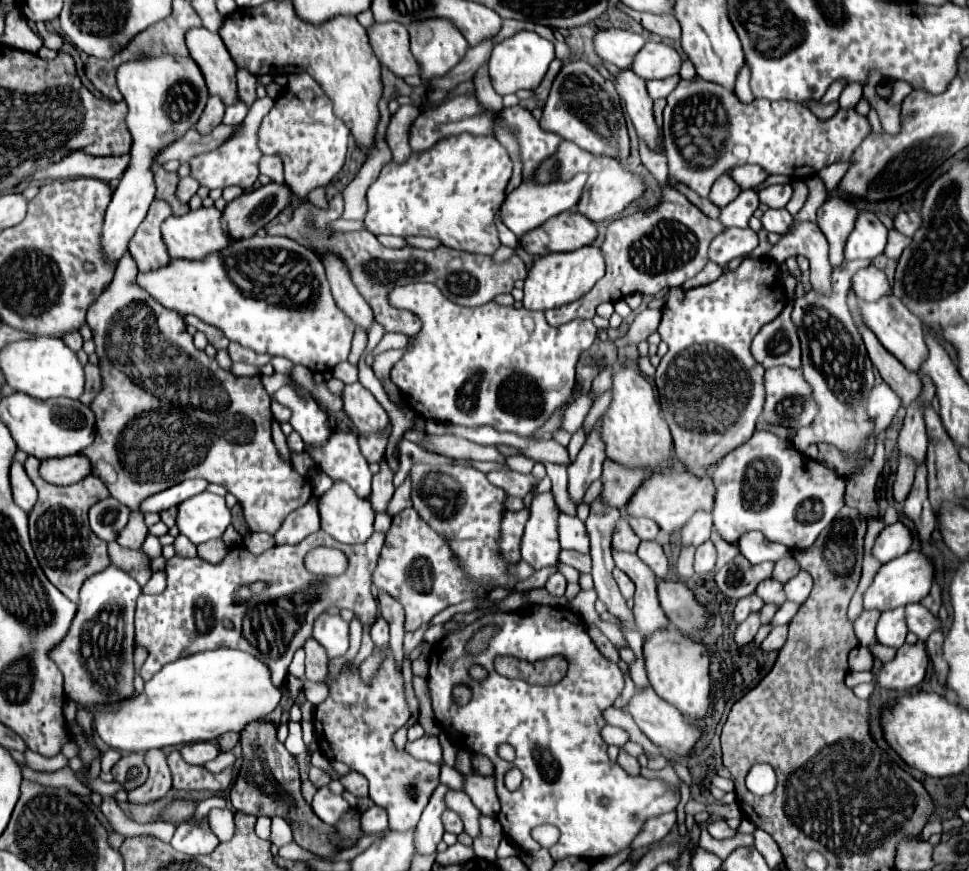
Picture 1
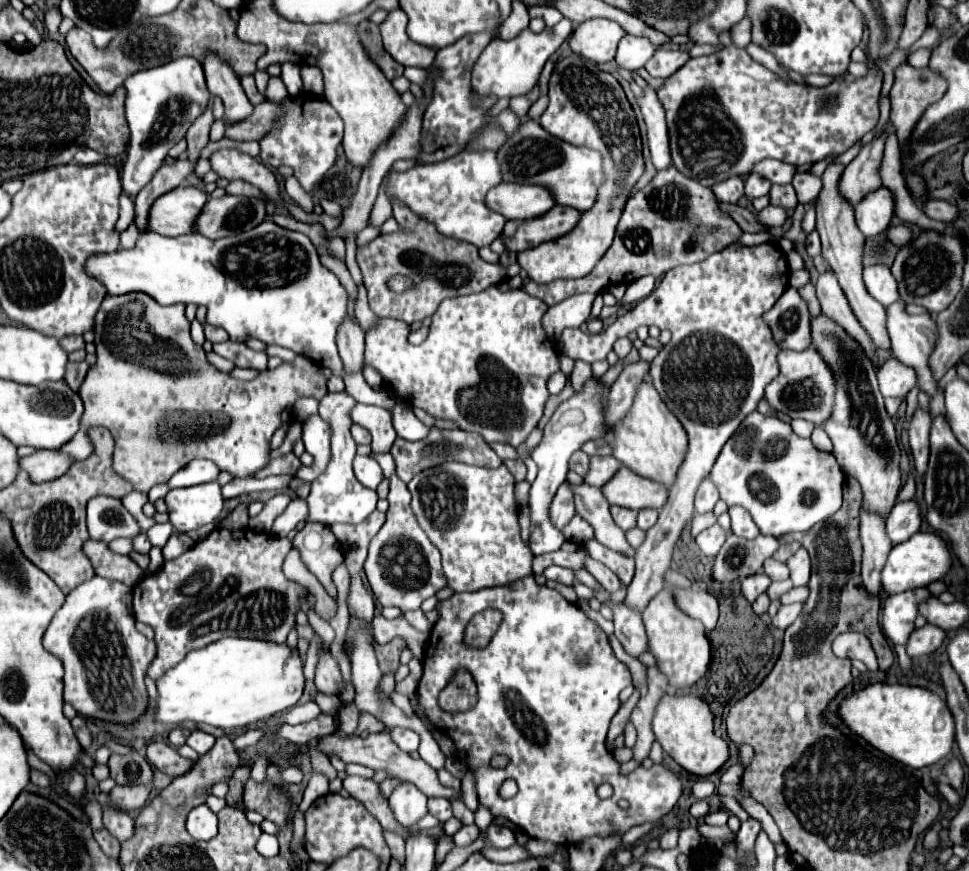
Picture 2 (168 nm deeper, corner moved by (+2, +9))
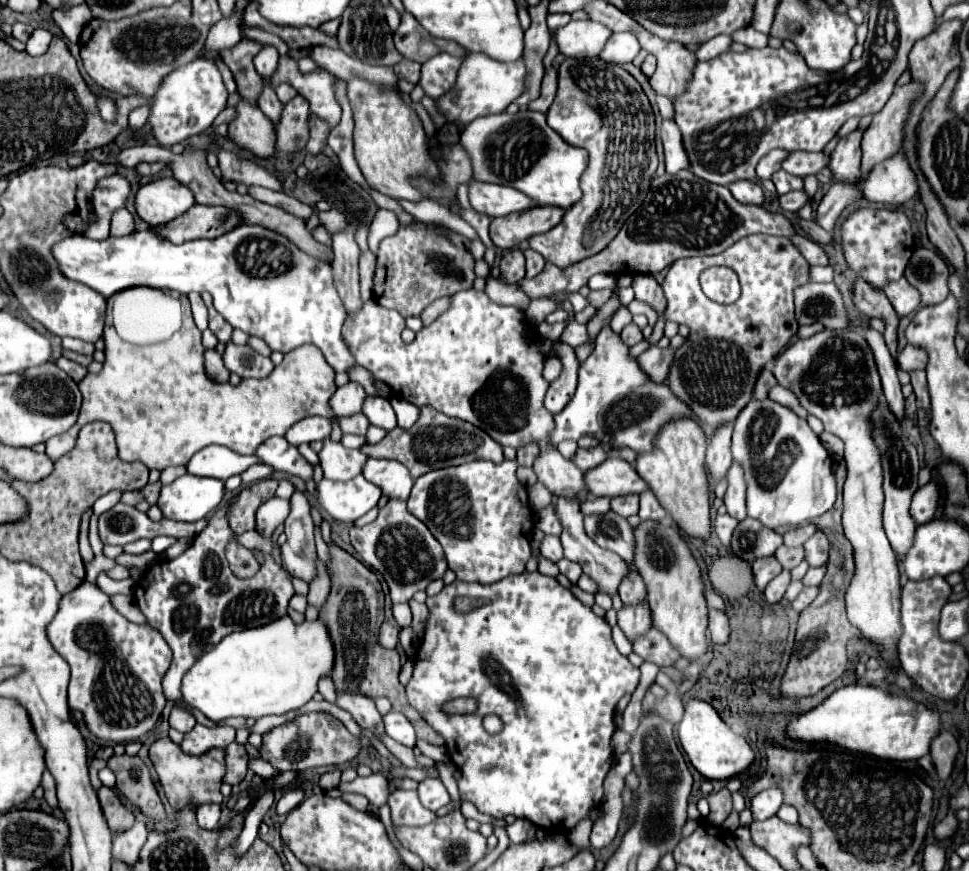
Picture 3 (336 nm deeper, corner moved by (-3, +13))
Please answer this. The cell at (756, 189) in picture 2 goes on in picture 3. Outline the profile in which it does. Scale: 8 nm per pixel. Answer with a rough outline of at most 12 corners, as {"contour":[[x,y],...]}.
{"contour":[[775,148],[757,164],[759,178],[771,178],[789,152]]}

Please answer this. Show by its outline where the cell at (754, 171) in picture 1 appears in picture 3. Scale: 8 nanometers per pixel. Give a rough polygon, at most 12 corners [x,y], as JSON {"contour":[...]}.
{"contour":[[793,152],[783,168],[795,176],[817,174],[829,164],[825,152]]}

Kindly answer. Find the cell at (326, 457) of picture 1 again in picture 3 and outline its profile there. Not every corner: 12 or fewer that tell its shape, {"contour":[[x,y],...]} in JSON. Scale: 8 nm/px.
{"contour":[[369,458],[363,476],[391,500],[407,500],[413,480],[397,460]]}

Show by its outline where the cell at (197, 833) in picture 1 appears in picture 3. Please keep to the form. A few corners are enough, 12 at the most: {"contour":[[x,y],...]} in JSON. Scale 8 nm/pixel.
{"contour":[[205,804],[197,808],[197,824],[217,830],[221,806]]}

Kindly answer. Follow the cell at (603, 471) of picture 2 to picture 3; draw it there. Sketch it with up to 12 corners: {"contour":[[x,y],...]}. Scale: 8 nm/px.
{"contour":[[577,448],[571,462],[583,472],[607,458],[605,448]]}

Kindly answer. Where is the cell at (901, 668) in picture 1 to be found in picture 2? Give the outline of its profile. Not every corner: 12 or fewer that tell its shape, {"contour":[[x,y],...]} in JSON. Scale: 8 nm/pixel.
{"contour":[[926,624],[910,634],[910,658],[932,654],[946,632]]}

